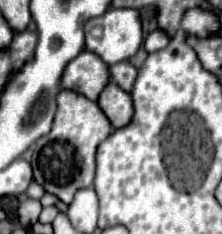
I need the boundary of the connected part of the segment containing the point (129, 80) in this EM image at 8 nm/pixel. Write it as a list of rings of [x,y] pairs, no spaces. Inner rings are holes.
[[[129,61],[111,65],[109,71],[111,71],[111,81],[117,83],[123,91],[129,93],[129,91],[133,89],[133,83],[135,83],[135,79],[137,79],[137,69],[135,69]]]

